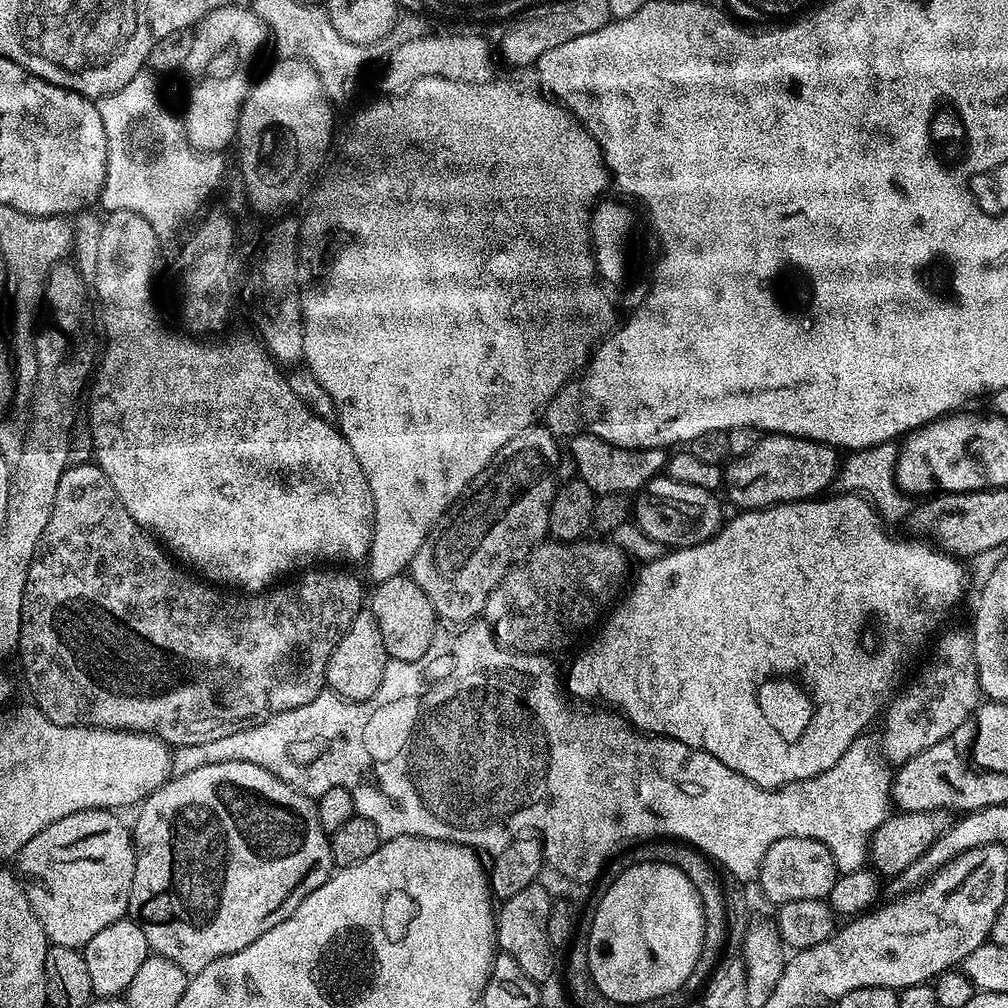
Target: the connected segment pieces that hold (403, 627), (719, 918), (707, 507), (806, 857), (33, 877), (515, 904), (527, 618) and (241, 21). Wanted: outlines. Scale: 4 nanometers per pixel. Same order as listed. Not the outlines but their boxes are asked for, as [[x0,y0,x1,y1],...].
[[370,574,438,662],[631,838,728,978],[634,474,725,550],[758,838,837,906],[18,810,136,949],[495,882,556,986],[482,539,630,654],[182,2,270,153]]

